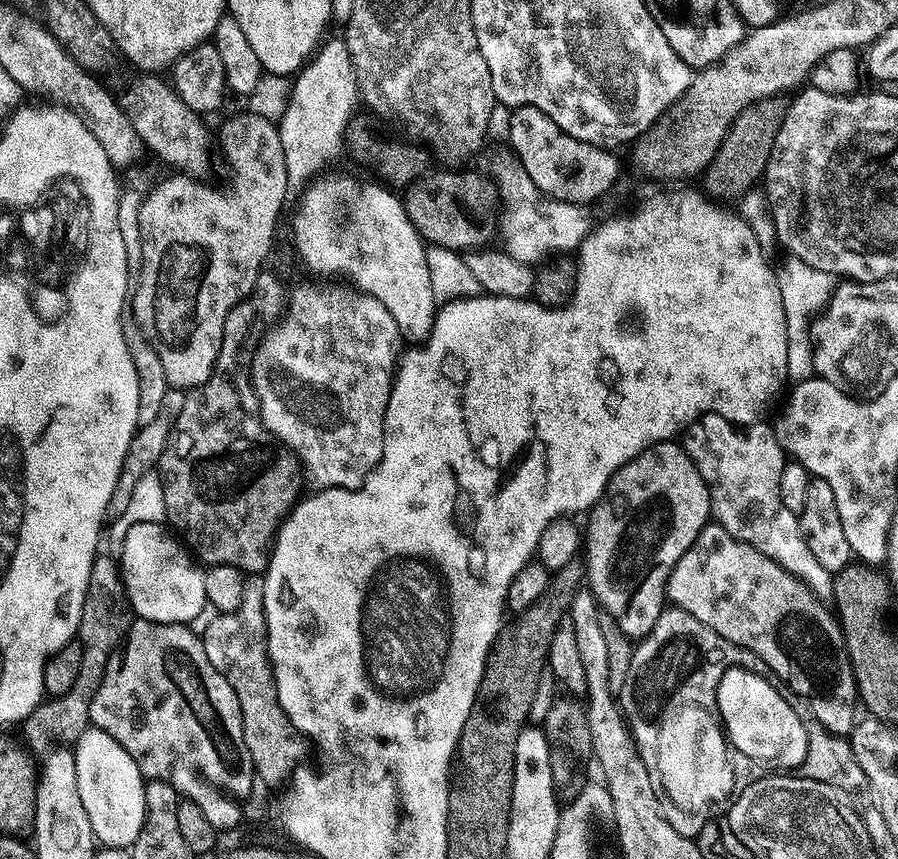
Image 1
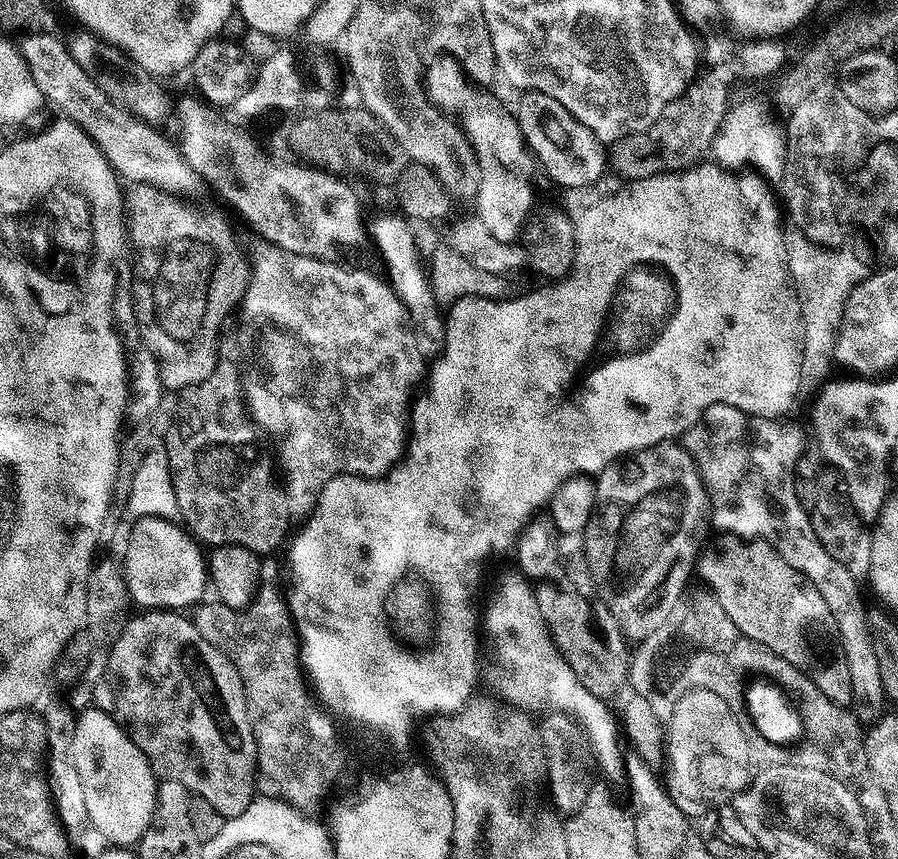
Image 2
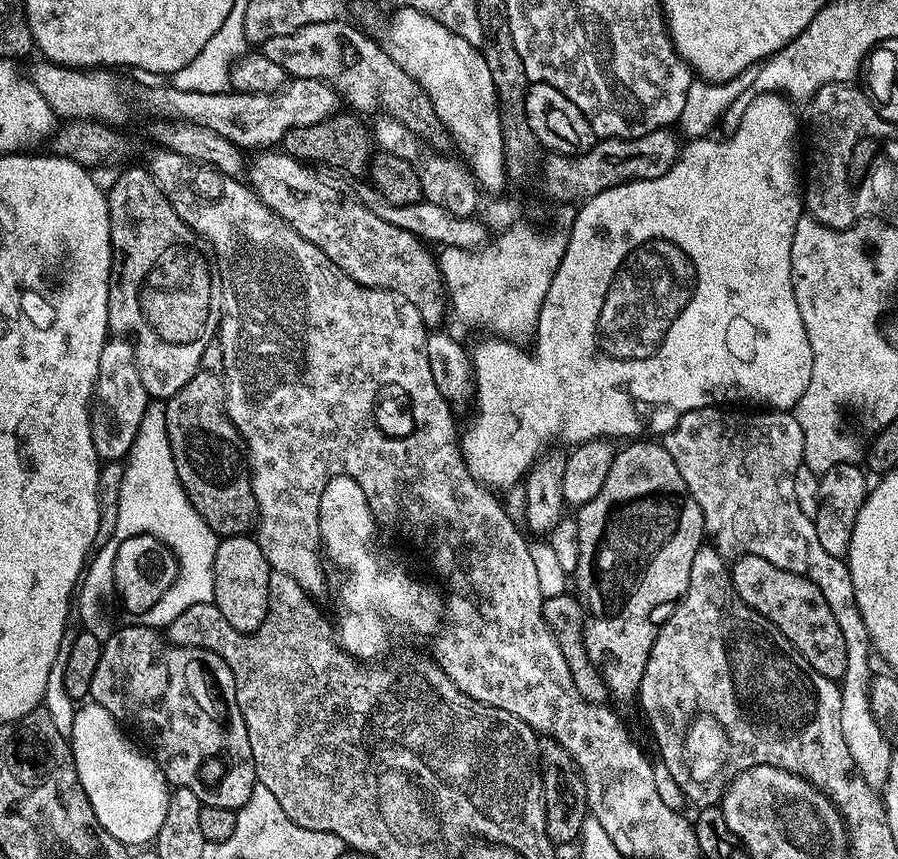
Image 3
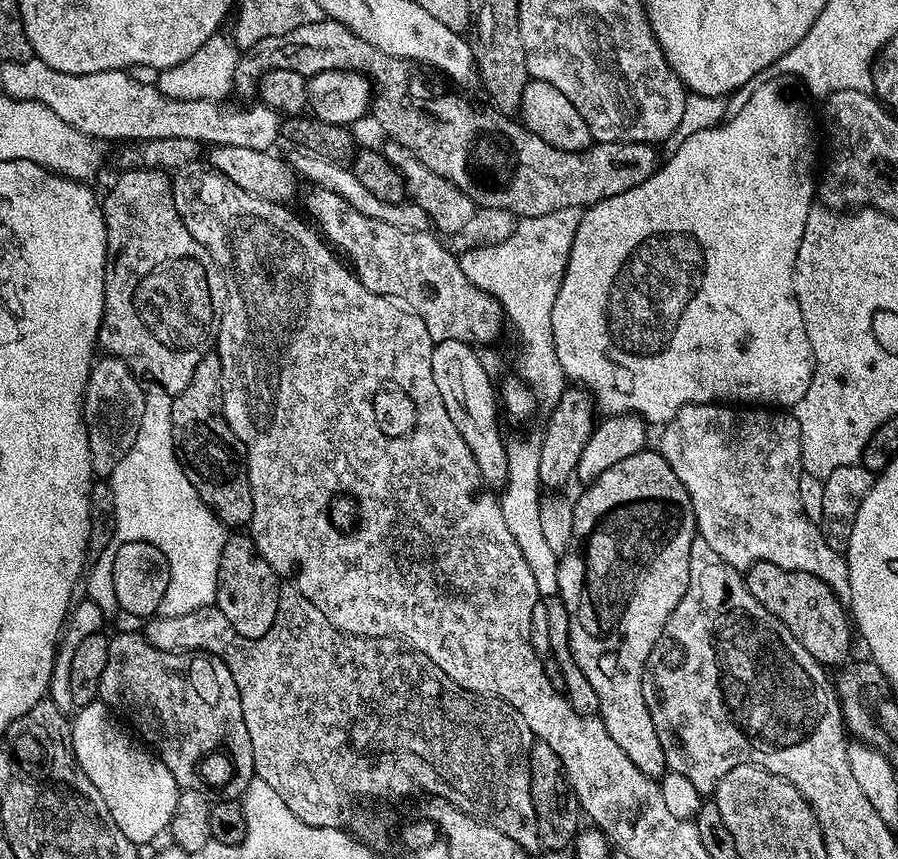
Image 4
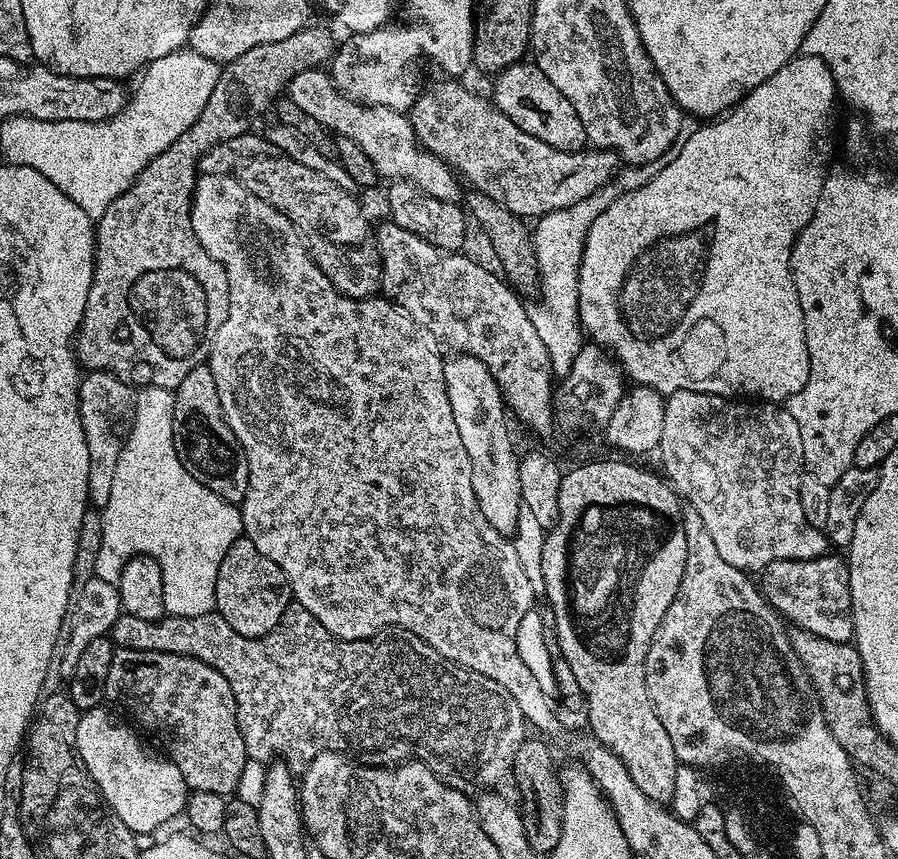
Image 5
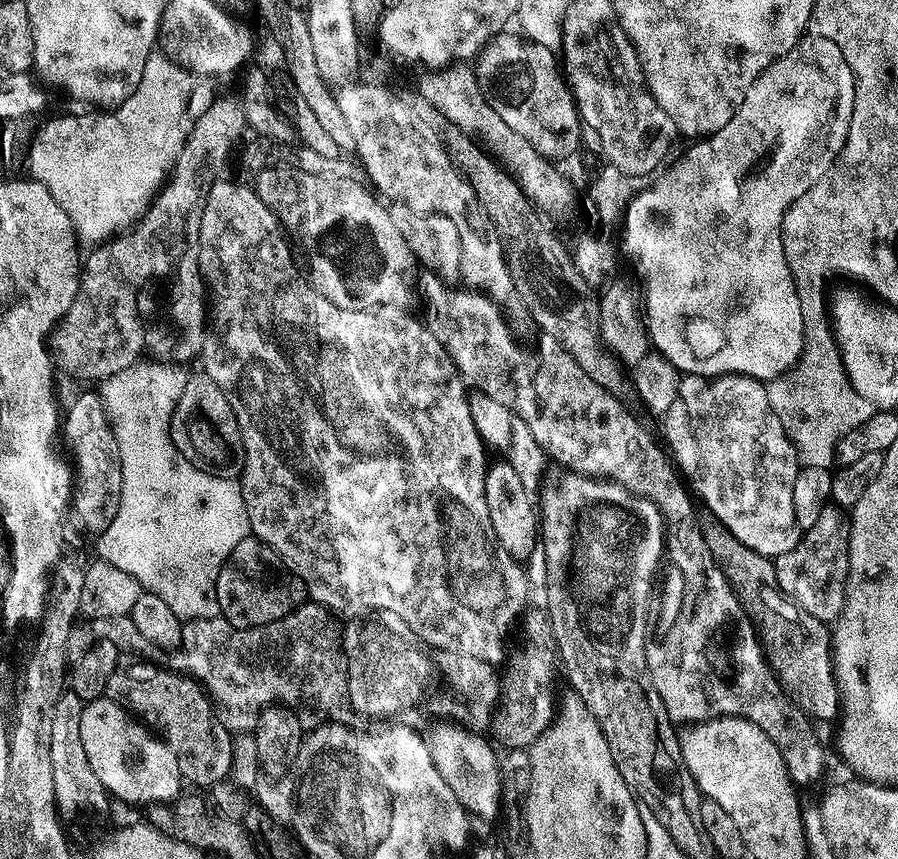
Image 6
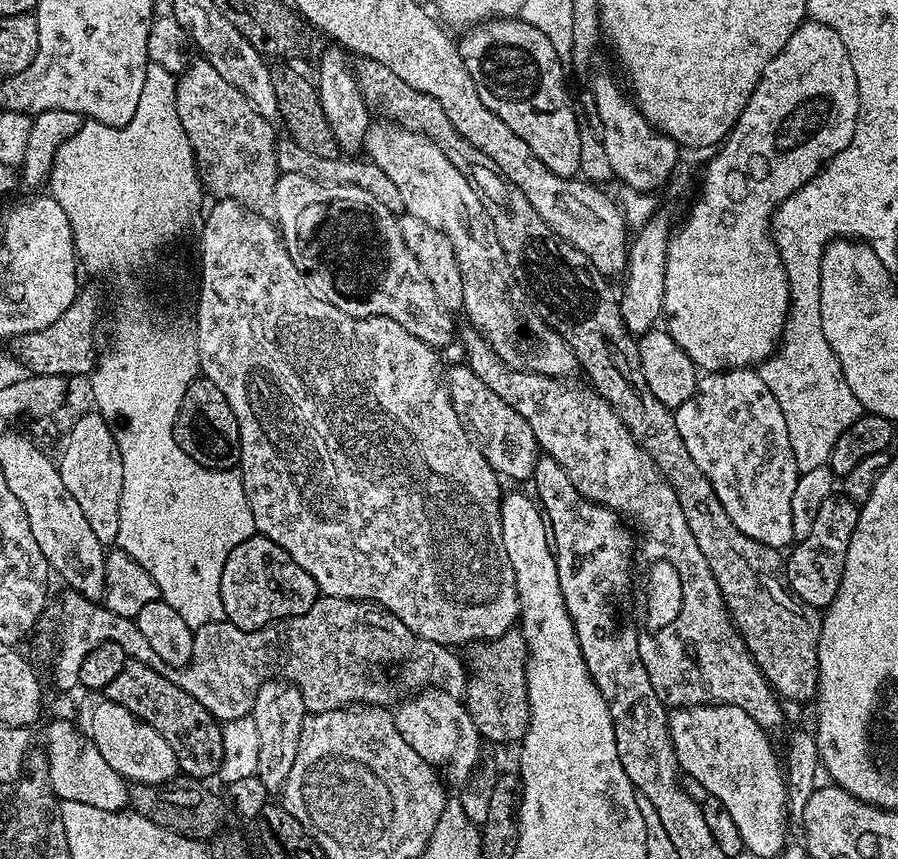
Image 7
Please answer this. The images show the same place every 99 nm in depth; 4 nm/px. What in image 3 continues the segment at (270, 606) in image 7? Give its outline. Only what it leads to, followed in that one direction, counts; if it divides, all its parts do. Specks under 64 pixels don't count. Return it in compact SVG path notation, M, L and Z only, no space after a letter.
M255 535L225 536L220 540L218 550L214 554L214 598L212 603L234 626L234 630L250 633L258 630L266 618L268 595L270 594L270 574L272 567L266 562L266 554L262 554L262 546Z

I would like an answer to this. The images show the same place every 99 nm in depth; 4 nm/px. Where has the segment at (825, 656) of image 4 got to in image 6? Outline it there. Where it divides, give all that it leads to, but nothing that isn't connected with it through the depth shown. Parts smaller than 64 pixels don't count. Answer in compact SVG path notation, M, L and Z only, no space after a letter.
M835 506L822 510L822 518L814 522L800 537L794 550L775 557L776 584L788 599L793 600L803 612L825 622L835 622L840 619L846 594L848 593L848 538L850 524L845 513Z

